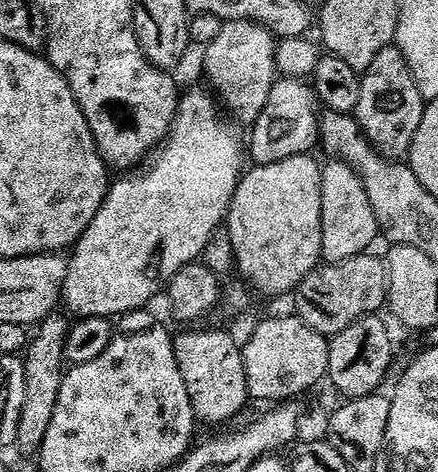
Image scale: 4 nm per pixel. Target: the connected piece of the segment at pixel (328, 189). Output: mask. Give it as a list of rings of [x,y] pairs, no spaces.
[[[337,159],[327,160],[327,165],[321,166],[322,171],[322,261],[328,265],[335,265],[341,261],[347,261],[353,257],[359,257],[361,253],[371,248],[374,240],[379,240],[380,226],[372,203],[368,199],[368,191],[364,183],[358,178],[355,171],[345,161]]]

